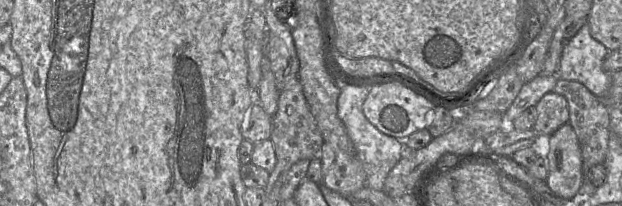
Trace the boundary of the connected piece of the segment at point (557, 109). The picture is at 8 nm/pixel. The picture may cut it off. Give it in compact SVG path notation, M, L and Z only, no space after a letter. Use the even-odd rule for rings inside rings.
M547 93L535 106L537 119L533 130L538 135L551 135L564 124L568 124L569 110L565 97Z

